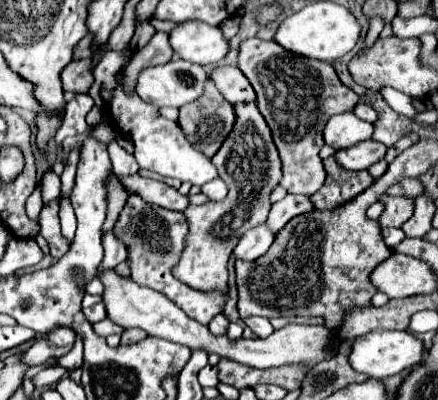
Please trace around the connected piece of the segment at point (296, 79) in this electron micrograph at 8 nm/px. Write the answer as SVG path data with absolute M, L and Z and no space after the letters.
M257 37L241 43L239 69L253 85L257 93L257 107L279 149L283 161L281 185L289 193L313 195L325 181L325 169L319 157L319 151L325 145L323 127L329 117L353 111L359 103L359 95L339 81L331 63L291 53L275 41L263 41Z

